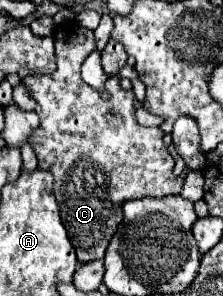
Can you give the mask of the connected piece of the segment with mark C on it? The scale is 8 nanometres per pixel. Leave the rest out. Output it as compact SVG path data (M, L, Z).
M70 20L64 24L58 24L54 28L54 48L56 48L56 72L47 75L30 74L22 80L26 86L26 92L36 102L36 114L40 116L38 130L28 138L36 158L38 166L46 168L54 176L54 196L60 206L60 216L64 222L64 228L70 234L72 246L76 250L78 262L86 264L90 260L104 258L106 246L110 238L114 236L120 220L122 220L122 204L126 200L134 198L162 198L162 196L176 196L182 190L182 178L176 178L172 174L174 158L164 148L164 132L158 126L144 128L134 118L134 94L132 90L120 88L120 78L111 76L105 83L105 89L110 98L102 100L100 92L90 88L80 78L80 66L86 60L86 56L94 50L94 32L80 26L78 22Z

